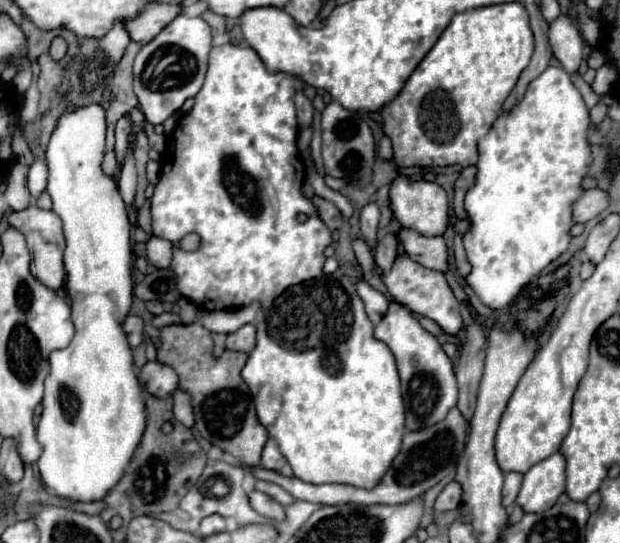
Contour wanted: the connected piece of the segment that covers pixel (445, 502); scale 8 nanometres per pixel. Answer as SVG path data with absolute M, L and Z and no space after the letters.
M451 481L445 485L445 489L439 493L437 501L435 501L435 511L451 511L457 509L461 503L461 485L457 481Z

